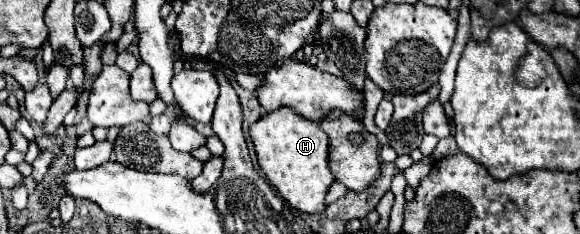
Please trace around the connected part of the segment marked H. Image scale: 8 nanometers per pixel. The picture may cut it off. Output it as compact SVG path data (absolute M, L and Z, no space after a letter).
M278 108L250 126L250 138L262 172L280 196L300 212L320 214L326 208L324 198L334 176L328 168L328 136L318 124L302 120L292 108Z

